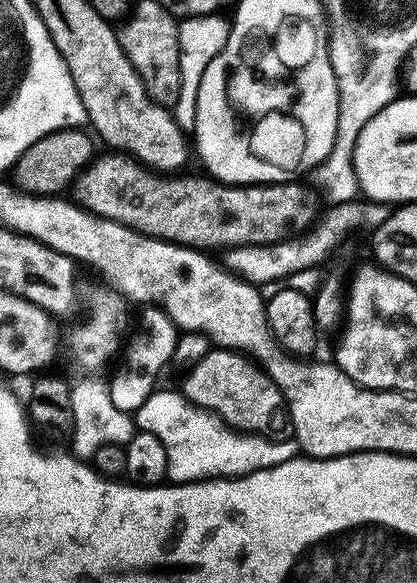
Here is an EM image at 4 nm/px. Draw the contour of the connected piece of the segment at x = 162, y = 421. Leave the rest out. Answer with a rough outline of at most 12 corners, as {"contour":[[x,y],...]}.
{"contour":[[182,392],[133,413],[168,482],[244,477],[300,452],[233,429]]}

